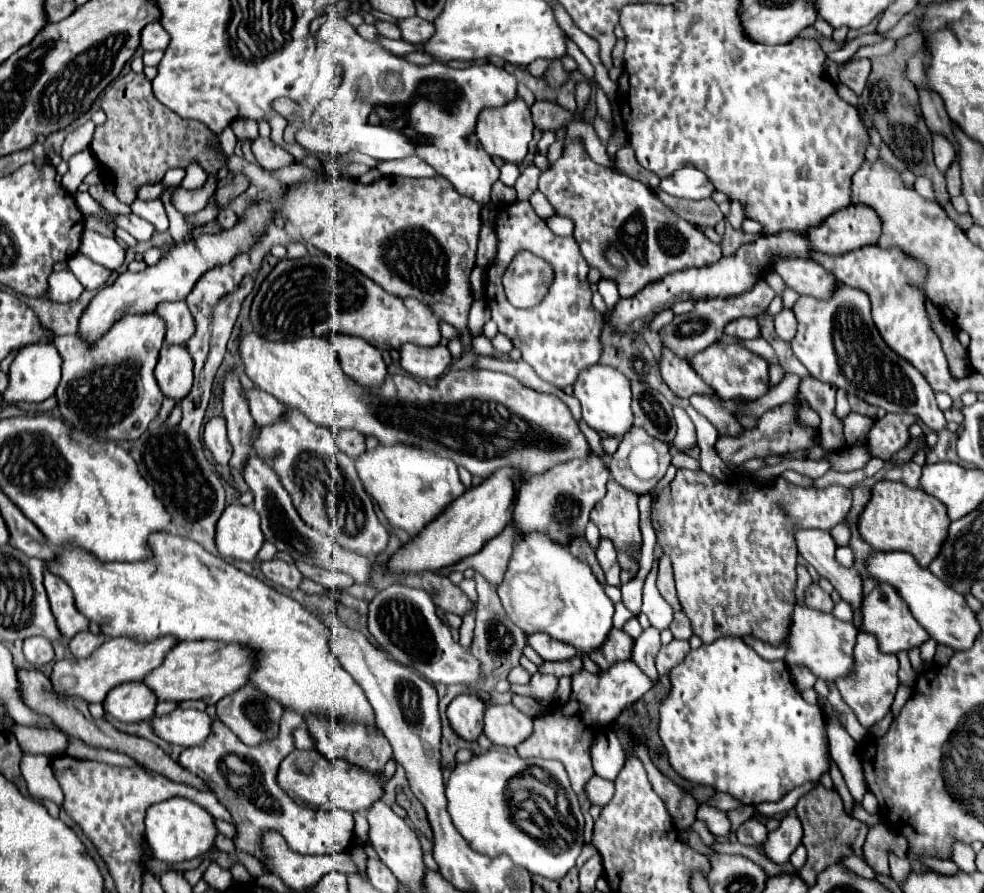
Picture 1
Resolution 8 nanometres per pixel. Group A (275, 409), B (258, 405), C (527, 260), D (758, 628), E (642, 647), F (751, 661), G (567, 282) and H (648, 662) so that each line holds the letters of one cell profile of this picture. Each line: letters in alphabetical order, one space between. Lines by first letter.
A B
C
D
E H
F
G

